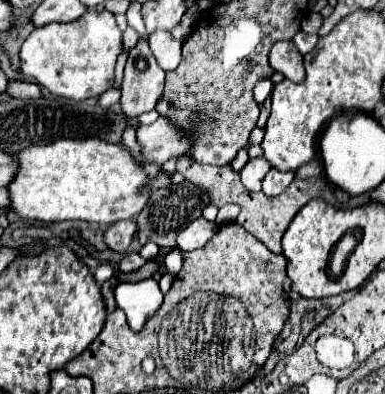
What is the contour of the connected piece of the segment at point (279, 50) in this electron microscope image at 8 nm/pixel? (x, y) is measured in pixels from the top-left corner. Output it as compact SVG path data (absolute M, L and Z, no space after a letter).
M276 42L270 50L270 64L292 82L304 80L304 58L294 42Z

